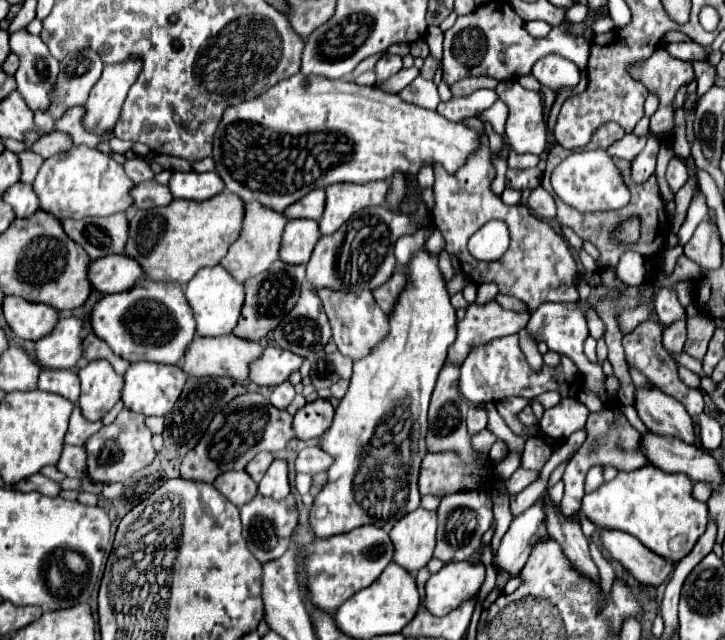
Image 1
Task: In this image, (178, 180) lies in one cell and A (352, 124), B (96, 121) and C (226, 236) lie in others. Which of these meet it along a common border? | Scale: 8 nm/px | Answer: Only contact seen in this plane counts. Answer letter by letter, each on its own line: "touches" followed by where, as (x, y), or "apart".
A: touches (221, 178)
B: apart
C: touches (198, 200)

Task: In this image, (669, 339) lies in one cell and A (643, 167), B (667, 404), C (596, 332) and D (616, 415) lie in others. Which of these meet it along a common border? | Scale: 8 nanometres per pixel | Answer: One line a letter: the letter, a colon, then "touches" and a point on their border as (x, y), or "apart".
A: apart
B: apart
C: apart
D: apart

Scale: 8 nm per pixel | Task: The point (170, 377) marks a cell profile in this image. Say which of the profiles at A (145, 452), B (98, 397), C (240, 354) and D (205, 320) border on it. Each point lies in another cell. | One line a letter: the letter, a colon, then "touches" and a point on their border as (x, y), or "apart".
A: touches (135, 411)
B: touches (122, 387)
C: touches (182, 369)
D: apart

